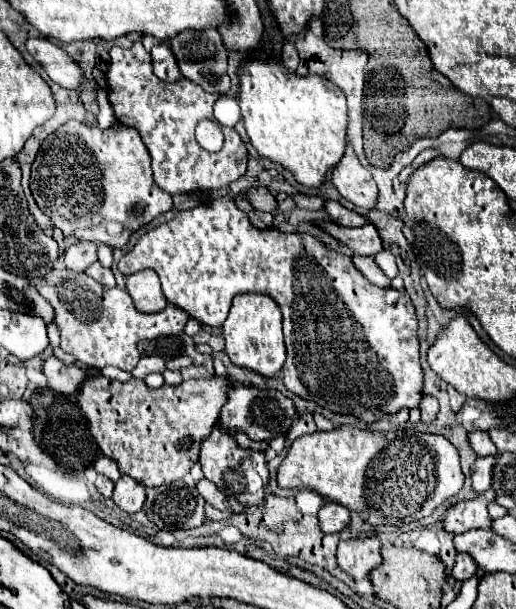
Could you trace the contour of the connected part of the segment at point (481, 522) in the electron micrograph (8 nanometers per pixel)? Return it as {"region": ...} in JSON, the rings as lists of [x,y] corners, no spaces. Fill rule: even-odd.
{"region":[[[488,490],[488,492],[482,492],[476,500],[458,502],[456,506],[452,506],[446,512],[444,528],[454,534],[462,534],[472,528],[484,528],[484,530],[490,528],[492,518],[490,518],[486,506],[492,500],[496,500],[496,494],[494,494],[494,490]]]}

